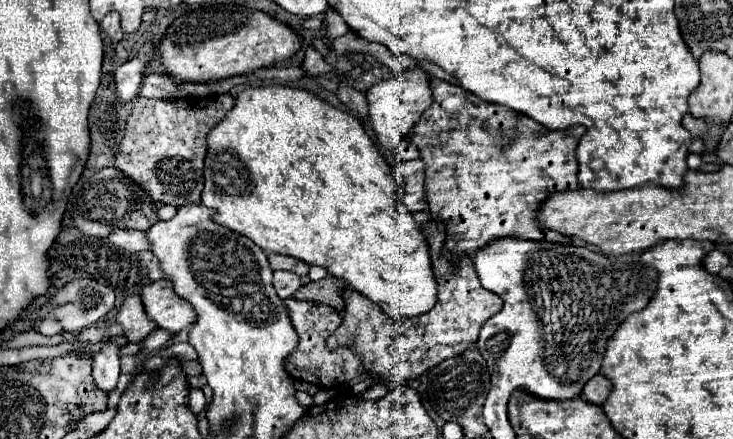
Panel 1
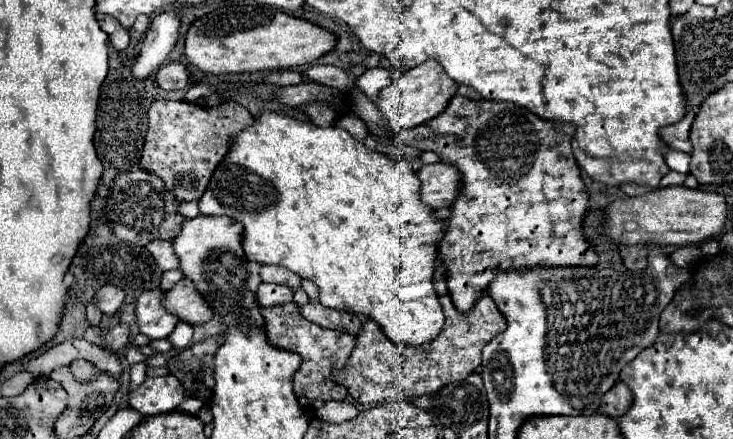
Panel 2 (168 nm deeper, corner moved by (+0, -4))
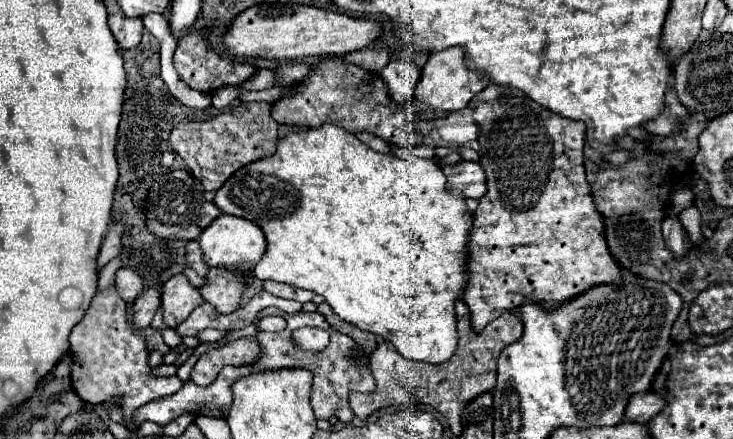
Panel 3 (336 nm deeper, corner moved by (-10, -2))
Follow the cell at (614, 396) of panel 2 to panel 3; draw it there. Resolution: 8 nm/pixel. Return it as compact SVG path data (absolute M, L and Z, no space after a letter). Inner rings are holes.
M652 391L646 393L636 393L628 401L628 407L624 411L624 421L634 421L634 423L648 423L652 415L656 415L664 407L664 401L654 395Z

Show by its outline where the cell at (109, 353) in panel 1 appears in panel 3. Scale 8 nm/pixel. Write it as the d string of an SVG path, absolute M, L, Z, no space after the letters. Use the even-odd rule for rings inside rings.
M154 287L146 293L142 293L132 307L132 323L138 331L144 331L150 327L150 321L160 307L160 287Z

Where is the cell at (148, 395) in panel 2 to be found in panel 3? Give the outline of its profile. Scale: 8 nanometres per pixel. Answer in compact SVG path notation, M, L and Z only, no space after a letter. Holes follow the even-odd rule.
M110 287L108 291L100 291L92 299L92 305L88 307L82 321L70 333L70 355L72 355L72 361L74 361L72 375L70 375L72 387L80 395L80 399L86 401L86 403L100 403L108 397L120 395L122 397L122 407L124 407L124 423L126 423L130 419L130 415L140 405L144 405L148 401L154 401L154 399L160 399L160 397L166 397L166 395L174 395L182 387L180 377L154 377L154 375L150 375L149 354L150 351L147 347L144 347L144 337L134 333L132 327L128 325L128 321L126 321L126 303L120 299L116 289Z

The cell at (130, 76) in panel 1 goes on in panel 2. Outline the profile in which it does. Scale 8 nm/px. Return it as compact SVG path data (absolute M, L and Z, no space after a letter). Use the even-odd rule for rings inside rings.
M164 11L152 19L150 29L146 31L146 39L142 43L142 51L138 63L132 73L138 79L146 79L152 71L156 71L174 49L180 33L180 17L174 11Z

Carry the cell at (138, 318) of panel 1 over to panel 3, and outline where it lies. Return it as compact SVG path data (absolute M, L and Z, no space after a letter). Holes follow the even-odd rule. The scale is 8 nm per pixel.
M174 275L162 285L162 313L164 325L176 329L202 303L200 291L188 283L184 275Z

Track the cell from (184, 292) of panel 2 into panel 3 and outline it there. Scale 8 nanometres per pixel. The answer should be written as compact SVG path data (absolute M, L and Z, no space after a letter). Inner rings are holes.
M210 269L206 275L206 283L200 287L200 295L206 303L214 305L220 313L232 313L238 309L240 297L244 293L250 277L232 275L228 269Z

